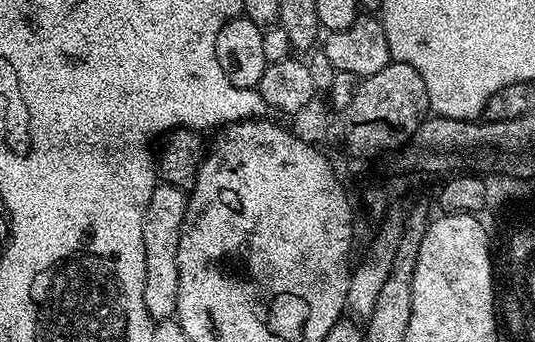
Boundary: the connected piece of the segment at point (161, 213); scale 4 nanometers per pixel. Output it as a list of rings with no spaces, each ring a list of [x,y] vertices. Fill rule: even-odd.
[[[161,181],[147,201],[147,213],[143,213],[143,301],[150,318],[155,321],[172,318],[176,314],[179,297],[179,237],[188,204],[189,196],[182,188]]]

